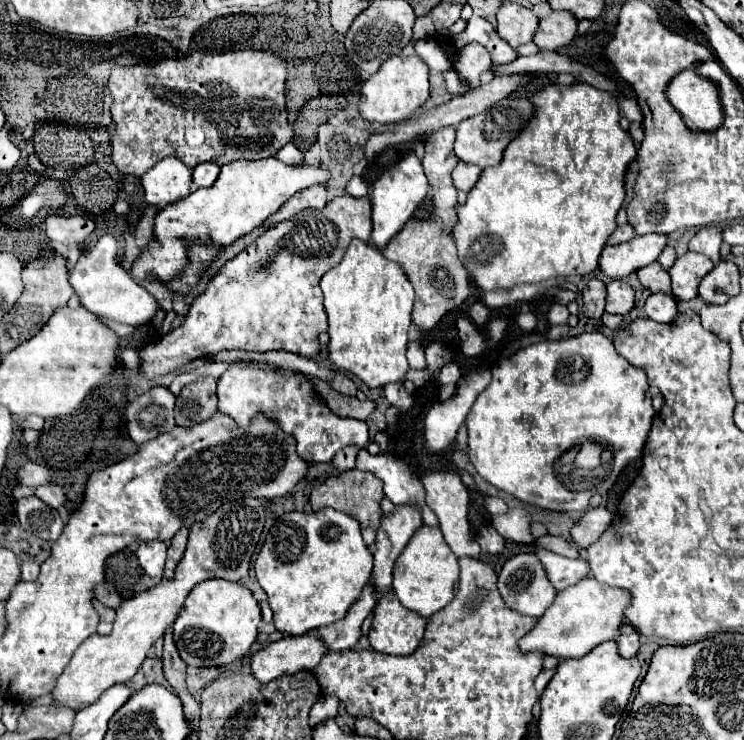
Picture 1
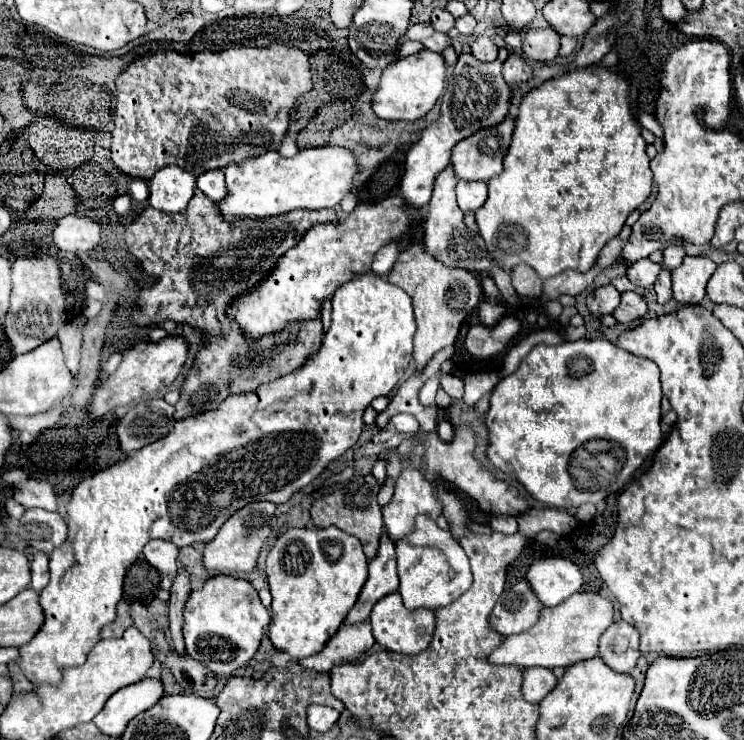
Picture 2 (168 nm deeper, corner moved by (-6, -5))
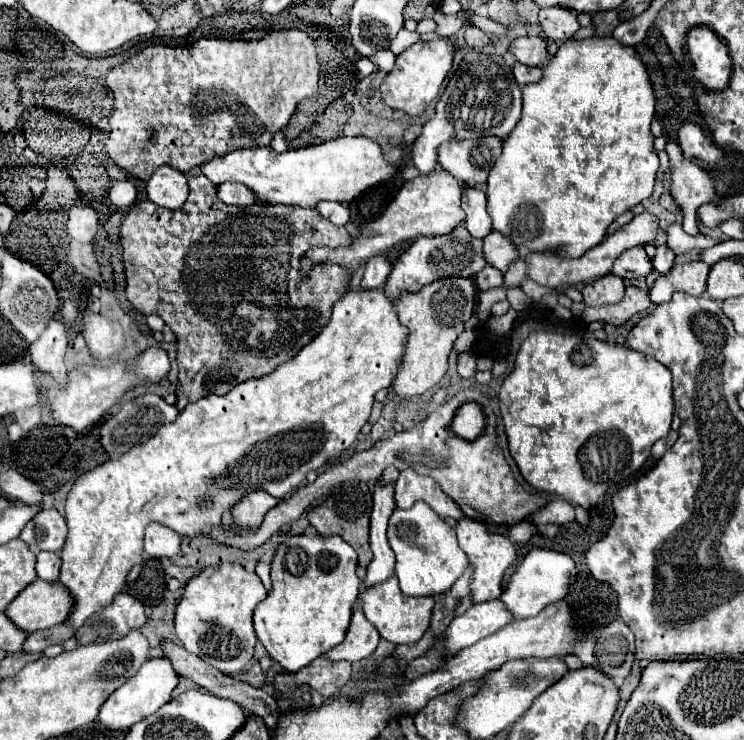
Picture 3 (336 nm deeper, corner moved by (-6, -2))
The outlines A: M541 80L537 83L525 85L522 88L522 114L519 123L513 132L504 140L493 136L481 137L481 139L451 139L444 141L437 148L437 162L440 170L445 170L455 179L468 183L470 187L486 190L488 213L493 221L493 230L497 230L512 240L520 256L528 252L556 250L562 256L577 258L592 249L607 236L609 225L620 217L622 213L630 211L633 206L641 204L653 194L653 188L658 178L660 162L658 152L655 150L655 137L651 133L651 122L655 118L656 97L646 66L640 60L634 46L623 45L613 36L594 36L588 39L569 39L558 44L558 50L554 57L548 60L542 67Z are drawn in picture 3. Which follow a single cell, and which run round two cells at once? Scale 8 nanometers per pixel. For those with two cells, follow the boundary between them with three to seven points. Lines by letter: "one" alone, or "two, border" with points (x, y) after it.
A: two, border (503, 140), (500, 153), (488, 170), (485, 184), (486, 189)

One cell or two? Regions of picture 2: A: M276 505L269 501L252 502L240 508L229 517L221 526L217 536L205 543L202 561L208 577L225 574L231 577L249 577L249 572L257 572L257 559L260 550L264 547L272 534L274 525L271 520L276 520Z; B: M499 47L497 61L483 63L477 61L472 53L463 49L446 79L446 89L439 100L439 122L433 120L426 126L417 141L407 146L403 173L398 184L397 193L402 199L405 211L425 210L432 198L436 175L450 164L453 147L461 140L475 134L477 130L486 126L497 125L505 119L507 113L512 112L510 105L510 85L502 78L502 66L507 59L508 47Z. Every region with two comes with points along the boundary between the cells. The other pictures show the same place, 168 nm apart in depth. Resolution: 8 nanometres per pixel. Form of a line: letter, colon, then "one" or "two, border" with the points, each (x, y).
A: one
B: one

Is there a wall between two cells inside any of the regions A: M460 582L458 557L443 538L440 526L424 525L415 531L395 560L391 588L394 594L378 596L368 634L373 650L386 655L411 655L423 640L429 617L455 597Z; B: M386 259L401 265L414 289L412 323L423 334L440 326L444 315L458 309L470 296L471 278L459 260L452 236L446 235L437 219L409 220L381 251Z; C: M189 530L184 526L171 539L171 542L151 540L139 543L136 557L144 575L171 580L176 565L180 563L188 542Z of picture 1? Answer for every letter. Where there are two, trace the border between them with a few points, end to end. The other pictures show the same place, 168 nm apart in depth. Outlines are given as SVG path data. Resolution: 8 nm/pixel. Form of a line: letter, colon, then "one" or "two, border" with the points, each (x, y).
A: two, border (394, 593), (407, 608), (428, 619)
B: one
C: two, border (168, 543), (165, 560), (162, 577)

